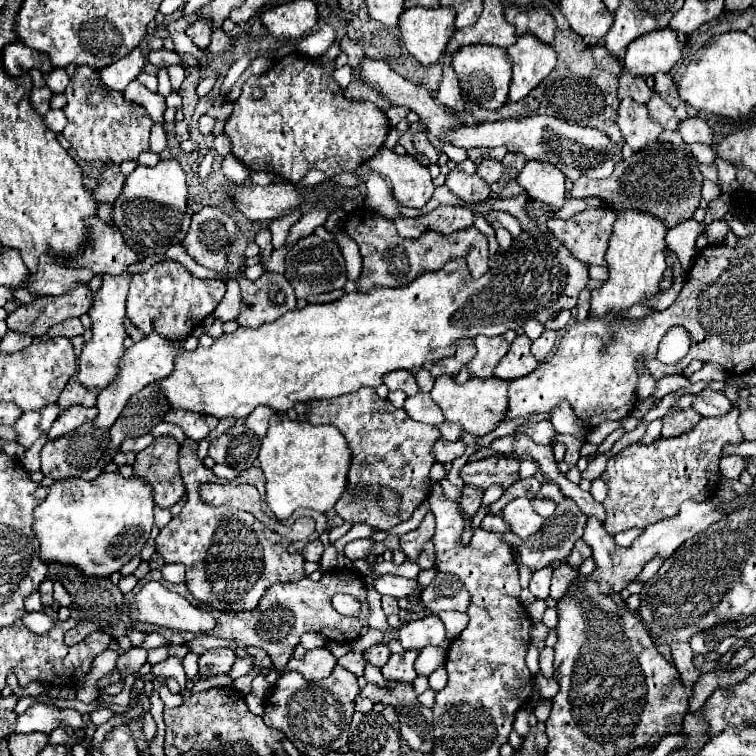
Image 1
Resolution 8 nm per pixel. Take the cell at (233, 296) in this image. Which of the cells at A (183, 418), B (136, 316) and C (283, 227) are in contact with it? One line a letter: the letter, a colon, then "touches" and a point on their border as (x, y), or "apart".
A: apart
B: touches (222, 298)
C: apart

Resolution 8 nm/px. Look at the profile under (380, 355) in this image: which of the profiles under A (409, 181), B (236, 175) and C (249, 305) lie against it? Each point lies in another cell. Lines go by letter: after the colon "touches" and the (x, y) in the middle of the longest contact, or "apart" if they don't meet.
A: apart
B: apart
C: touches (268, 322)

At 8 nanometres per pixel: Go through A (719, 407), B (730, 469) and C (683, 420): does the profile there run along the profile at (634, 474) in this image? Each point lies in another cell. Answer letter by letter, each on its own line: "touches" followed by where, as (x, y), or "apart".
A: touches (719, 416)
B: touches (718, 466)
C: touches (682, 433)

